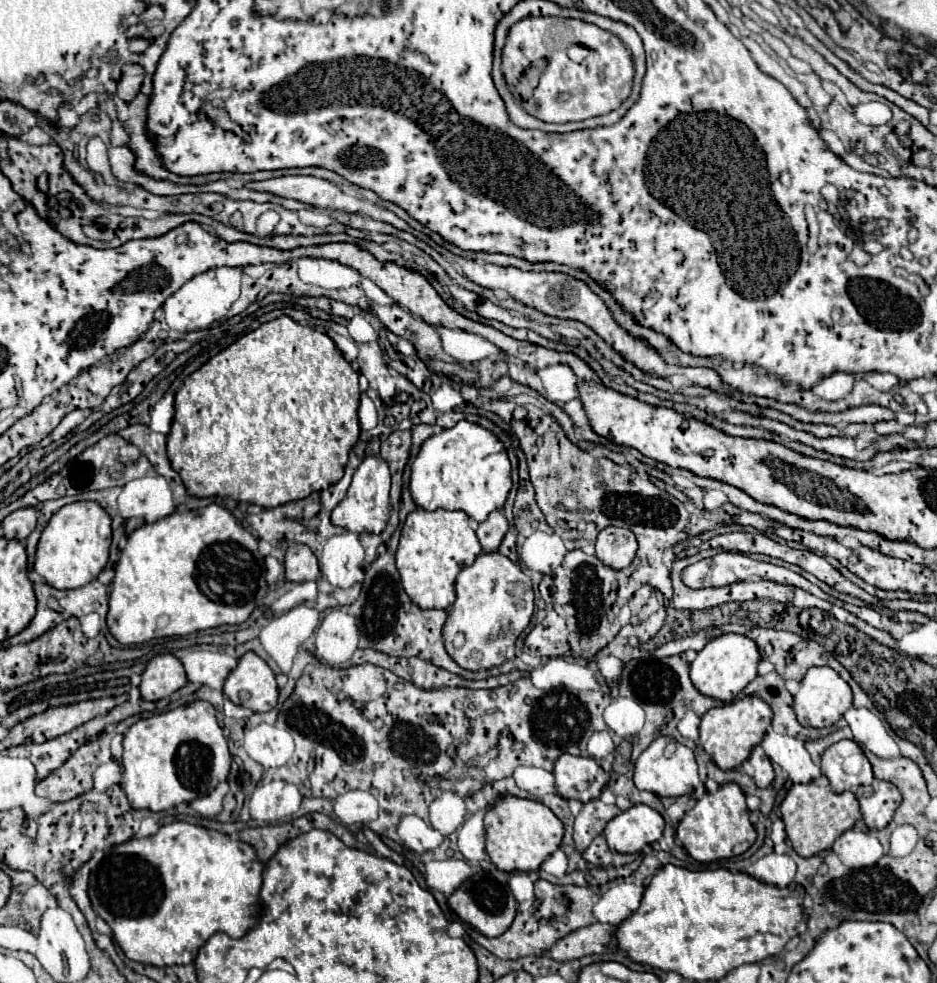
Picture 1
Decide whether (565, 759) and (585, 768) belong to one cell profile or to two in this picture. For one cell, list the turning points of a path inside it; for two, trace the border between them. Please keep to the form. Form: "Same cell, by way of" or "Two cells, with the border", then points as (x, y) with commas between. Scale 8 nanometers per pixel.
Same cell, by way of (575, 763)

